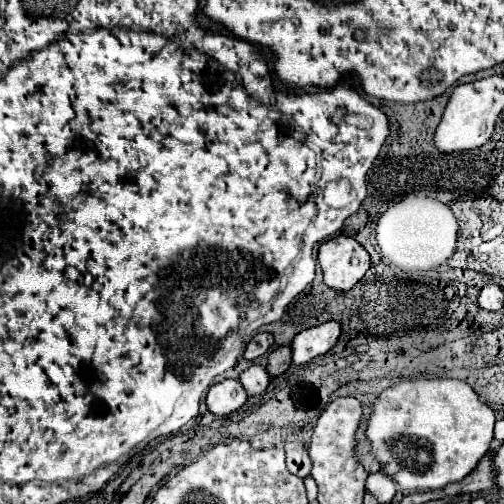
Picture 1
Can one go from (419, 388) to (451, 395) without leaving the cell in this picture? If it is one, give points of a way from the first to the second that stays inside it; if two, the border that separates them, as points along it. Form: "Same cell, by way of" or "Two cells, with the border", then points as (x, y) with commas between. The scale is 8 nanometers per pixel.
Same cell, by way of (436, 388)

